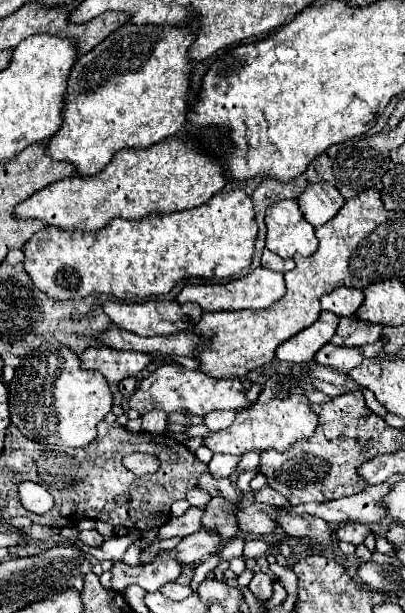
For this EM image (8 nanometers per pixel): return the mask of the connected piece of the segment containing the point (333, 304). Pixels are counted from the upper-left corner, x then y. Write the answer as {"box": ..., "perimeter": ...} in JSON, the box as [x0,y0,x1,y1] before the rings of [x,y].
{"box":[320,287,364,317],"perimeter":[[[338,287],[338,291],[328,293],[320,299],[324,311],[330,311],[340,317],[354,315],[362,305],[362,301],[364,301],[364,293],[362,289],[356,289],[356,287]]]}

